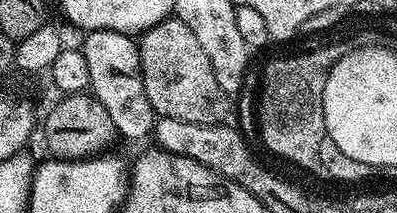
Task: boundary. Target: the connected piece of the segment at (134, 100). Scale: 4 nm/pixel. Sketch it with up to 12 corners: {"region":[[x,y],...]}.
{"region":[[89,30],[89,90],[120,139],[148,137],[157,115],[138,41]]}

